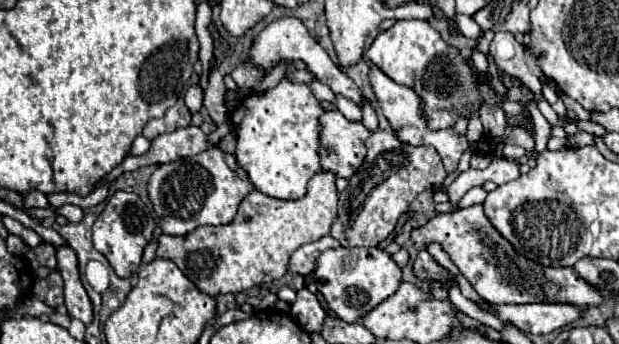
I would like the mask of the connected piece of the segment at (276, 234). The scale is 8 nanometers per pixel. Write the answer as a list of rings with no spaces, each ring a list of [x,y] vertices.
[[[317,172],[307,186],[307,194],[299,200],[277,200],[271,196],[265,196],[257,190],[249,192],[237,210],[237,216],[231,224],[221,224],[221,226],[199,226],[195,232],[189,232],[187,236],[169,236],[161,234],[157,238],[157,256],[159,258],[169,258],[173,260],[181,272],[205,294],[217,296],[217,294],[227,294],[227,292],[245,292],[257,284],[267,284],[277,278],[281,278],[287,272],[287,264],[291,254],[301,248],[303,244],[315,242],[323,236],[329,234],[331,224],[337,218],[337,202],[339,202],[339,192],[335,186],[335,174],[333,172]]]

